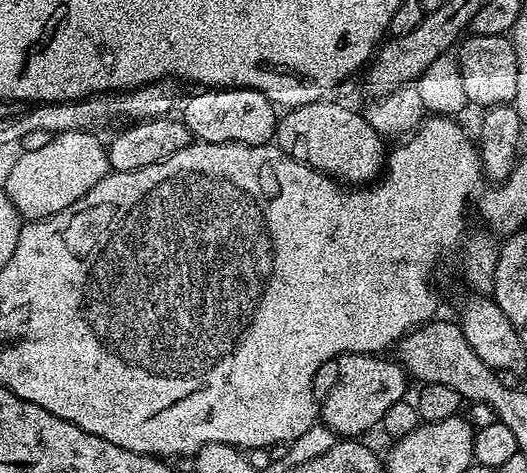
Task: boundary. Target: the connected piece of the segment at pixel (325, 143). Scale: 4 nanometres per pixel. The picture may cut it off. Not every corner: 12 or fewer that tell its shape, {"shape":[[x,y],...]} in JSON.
{"shape":[[333,99],[282,112],[278,149],[341,183],[376,182],[387,145]]}

